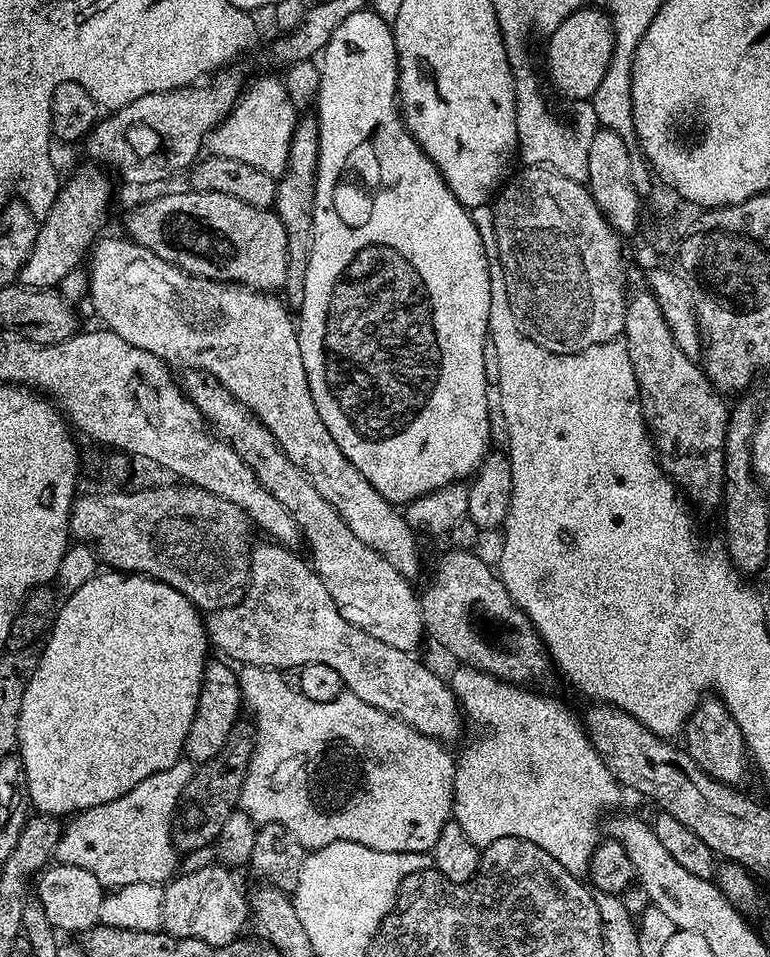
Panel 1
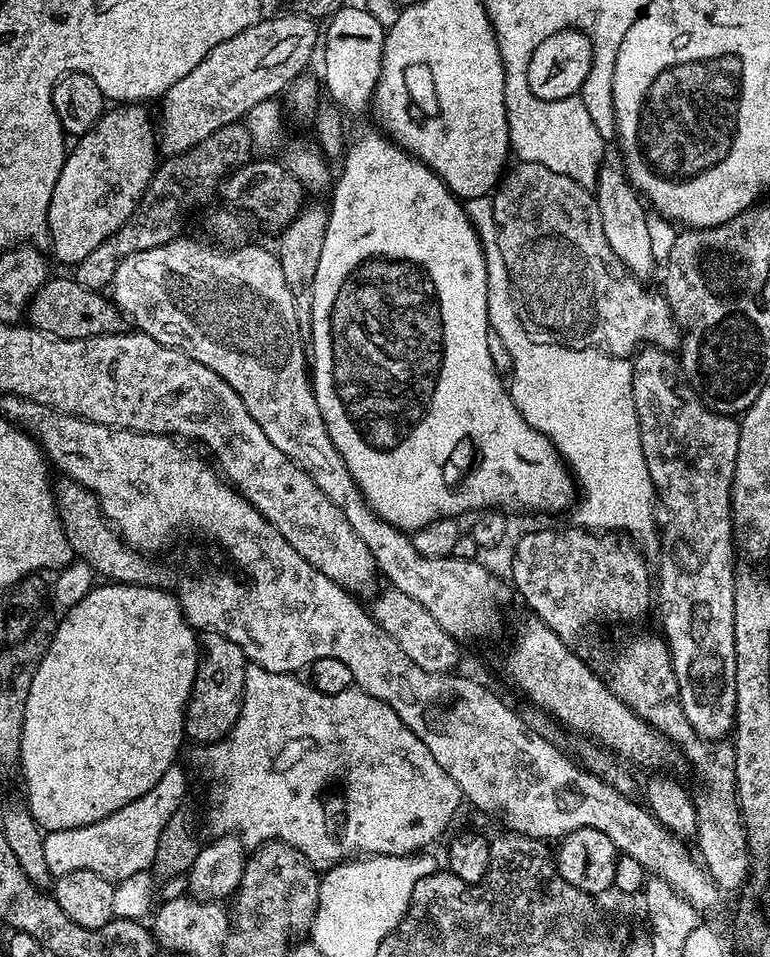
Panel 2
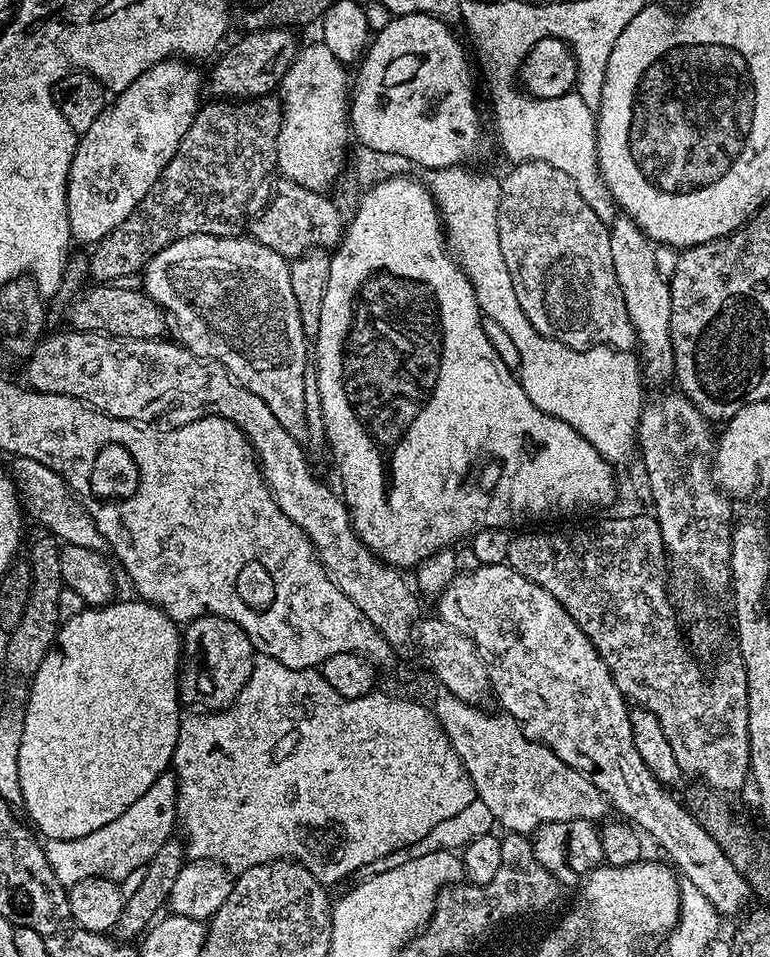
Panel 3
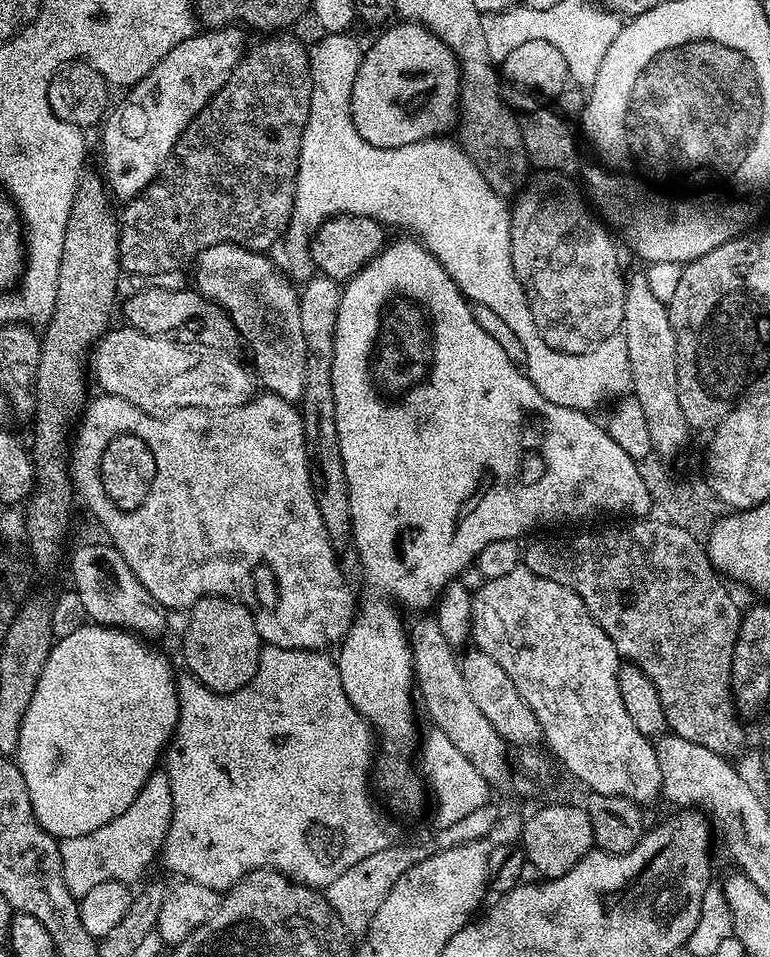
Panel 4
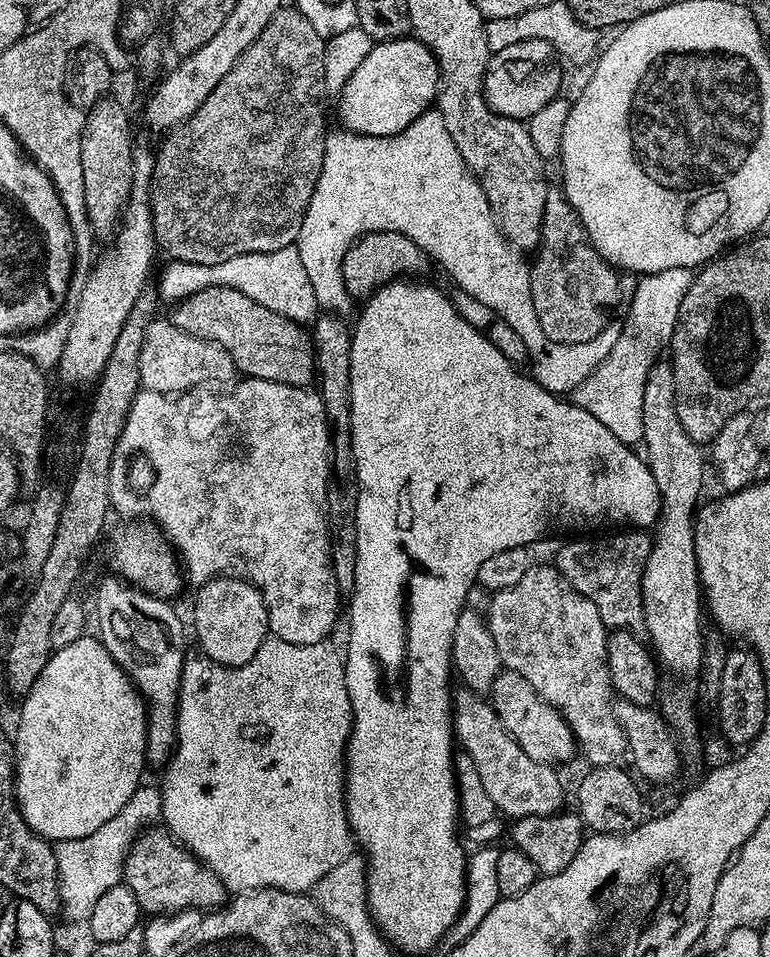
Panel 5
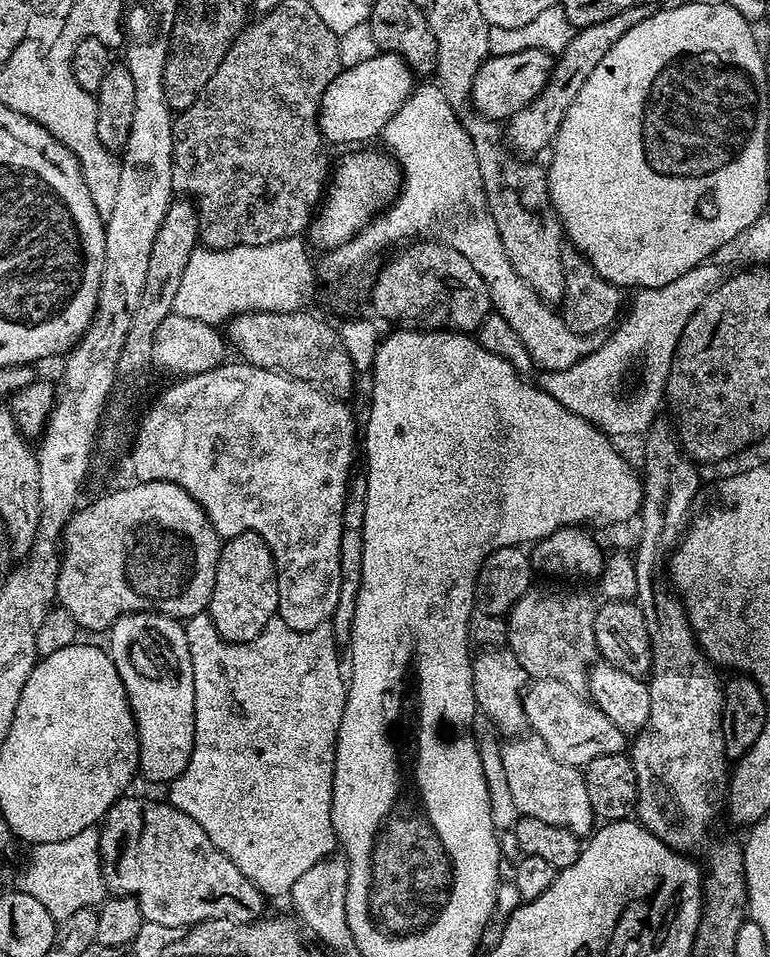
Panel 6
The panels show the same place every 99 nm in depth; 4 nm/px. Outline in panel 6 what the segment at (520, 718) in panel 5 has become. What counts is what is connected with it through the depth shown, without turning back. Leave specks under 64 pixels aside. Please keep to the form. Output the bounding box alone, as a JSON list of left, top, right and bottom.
[521,679,625,768]

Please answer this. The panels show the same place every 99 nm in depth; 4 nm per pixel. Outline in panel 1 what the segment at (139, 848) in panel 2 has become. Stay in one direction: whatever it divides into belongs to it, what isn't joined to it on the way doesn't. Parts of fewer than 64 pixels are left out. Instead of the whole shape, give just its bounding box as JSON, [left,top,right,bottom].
[54,758,193,890]

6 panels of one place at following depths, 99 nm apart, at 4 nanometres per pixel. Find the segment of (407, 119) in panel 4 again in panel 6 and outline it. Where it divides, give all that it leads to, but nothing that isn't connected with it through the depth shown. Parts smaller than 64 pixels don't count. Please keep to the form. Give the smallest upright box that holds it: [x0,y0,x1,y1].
[320,51,414,146]

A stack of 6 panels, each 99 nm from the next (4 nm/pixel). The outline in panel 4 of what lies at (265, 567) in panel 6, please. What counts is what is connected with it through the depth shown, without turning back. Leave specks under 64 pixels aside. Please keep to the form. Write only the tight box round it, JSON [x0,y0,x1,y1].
[184,596,262,692]

